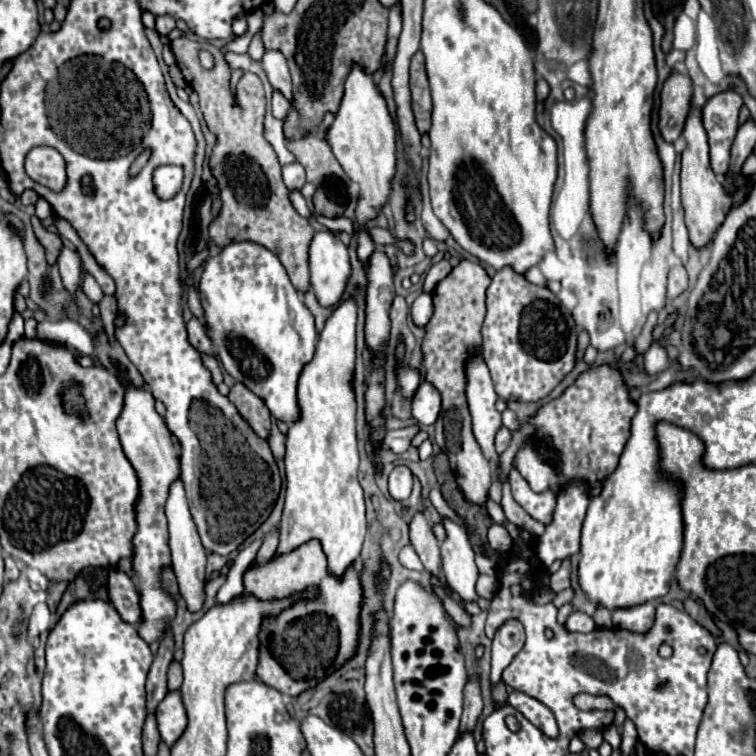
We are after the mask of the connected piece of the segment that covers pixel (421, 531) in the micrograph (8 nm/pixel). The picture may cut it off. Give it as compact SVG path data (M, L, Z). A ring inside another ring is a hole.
M416 512L412 516L408 528L410 528L410 532L408 532L410 544L416 548L422 564L426 566L428 572L438 576L438 572L440 572L440 548L438 548L436 536L432 532L432 524L424 516L424 512Z

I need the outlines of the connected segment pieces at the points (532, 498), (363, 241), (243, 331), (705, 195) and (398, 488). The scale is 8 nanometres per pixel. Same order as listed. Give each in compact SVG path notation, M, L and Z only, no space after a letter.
M512 464L510 470L510 484L512 484L512 496L514 500L538 522L550 524L552 512L556 506L556 490L544 490L544 492L534 492L528 482L520 476L516 470L516 464Z
M364 228L358 230L356 238L358 238L358 258L360 258L362 262L366 262L366 260L370 258L372 250L374 250L374 242L372 242L372 238L368 236L368 232L366 232Z
M232 242L230 246L222 248L218 256L210 256L206 260L200 280L200 302L208 320L208 336L214 342L214 352L224 370L236 378L236 382L242 382L258 398L262 398L276 420L286 424L296 422L300 418L296 386L302 368L314 356L318 332L314 328L314 316L290 284L290 278L276 254L252 242Z
M700 110L690 112L686 126L684 126L684 138L686 138L686 150L682 152L682 206L686 212L686 228L690 234L690 242L694 248L704 250L720 224L724 222L728 210L732 208L732 194L726 192L726 188L720 184L716 174L712 174L712 168L708 166L708 138L704 134L704 126L700 126Z
M394 466L394 470L388 476L388 486L390 486L390 496L398 502L408 500L412 492L412 472L406 466Z

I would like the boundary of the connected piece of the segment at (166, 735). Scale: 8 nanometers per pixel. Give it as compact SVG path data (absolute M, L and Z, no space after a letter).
M180 690L166 694L166 698L160 702L156 710L156 720L158 720L158 730L162 740L168 746L172 746L186 730L186 710L182 704Z

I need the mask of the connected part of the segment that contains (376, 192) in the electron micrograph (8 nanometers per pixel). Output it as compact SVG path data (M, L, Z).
M354 66L346 80L342 106L336 114L330 132L326 134L326 142L332 146L334 156L338 158L340 166L350 176L350 180L360 186L356 218L358 224L364 226L388 202L390 180L396 172L396 130L388 114L386 100L374 86L372 76L366 74L360 66Z

